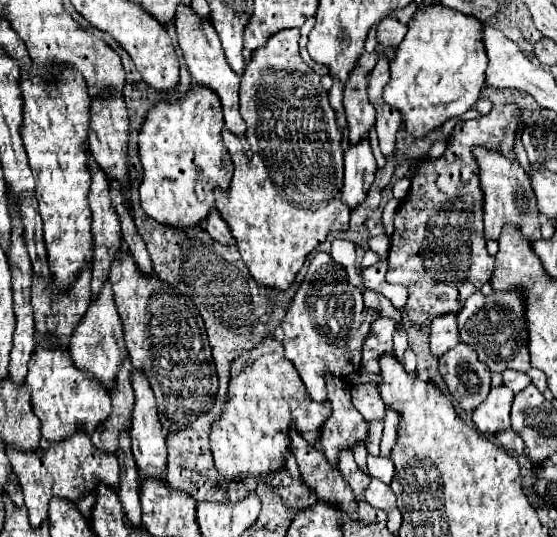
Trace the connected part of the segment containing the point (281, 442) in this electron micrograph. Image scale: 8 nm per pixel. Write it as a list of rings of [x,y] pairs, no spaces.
[[[265,335],[259,345],[239,353],[233,361],[229,399],[221,419],[215,421],[213,427],[217,471],[227,479],[239,479],[281,469],[285,463],[283,451],[289,447],[289,423],[295,421],[299,433],[309,443],[315,443],[329,411],[329,401],[317,403],[309,397],[297,369],[283,357],[281,343],[277,343],[273,335]]]

